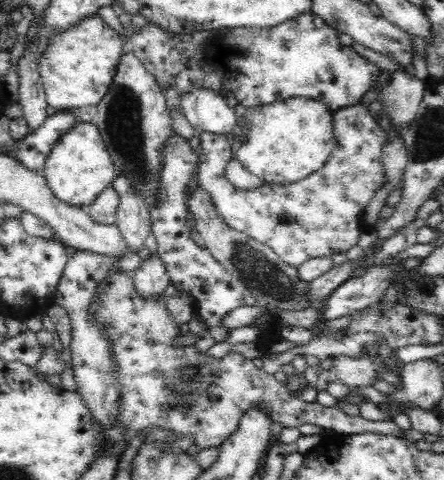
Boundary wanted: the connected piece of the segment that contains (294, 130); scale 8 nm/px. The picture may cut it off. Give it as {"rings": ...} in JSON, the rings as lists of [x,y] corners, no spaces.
{"rings":[[[293,97],[247,107],[243,144],[233,155],[263,183],[290,184],[319,170],[332,151],[332,113],[323,101]]]}

